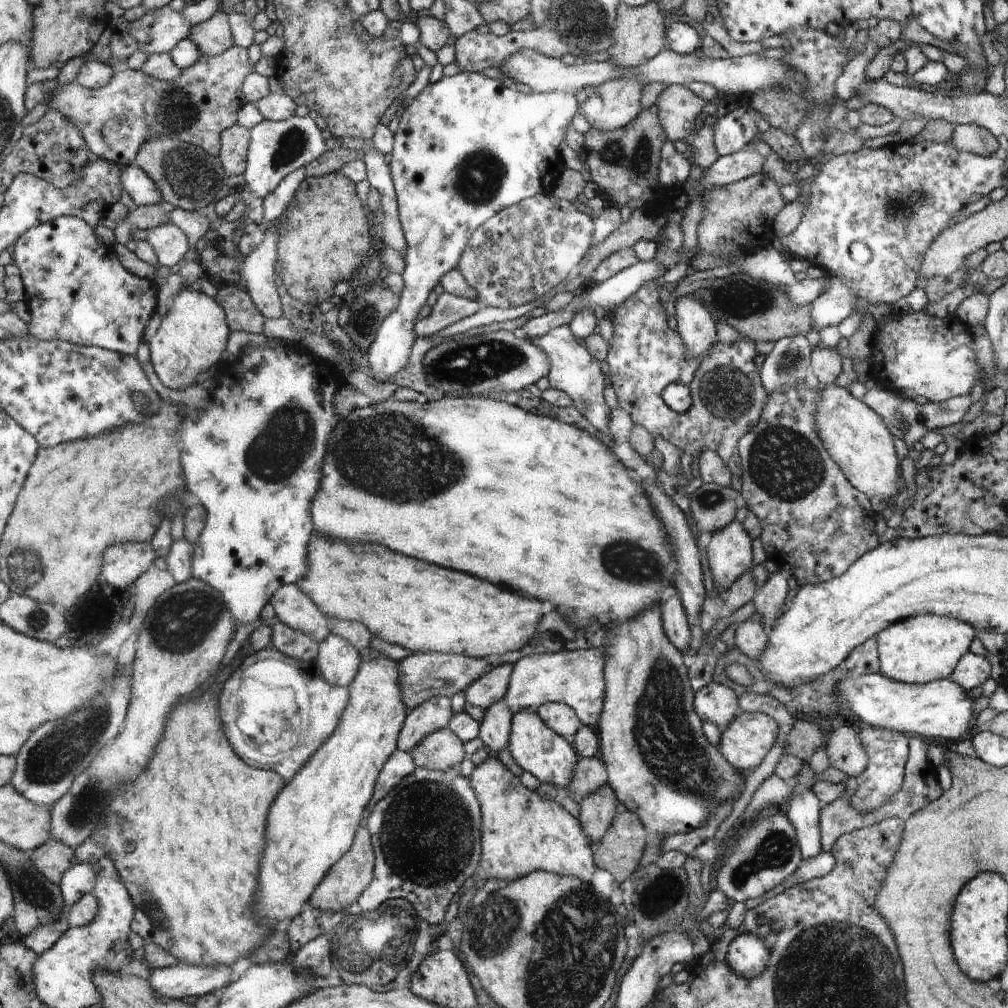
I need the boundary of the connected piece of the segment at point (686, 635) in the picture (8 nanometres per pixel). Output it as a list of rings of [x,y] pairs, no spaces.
[[[672,595],[660,607],[666,636],[677,649],[688,650],[691,638],[690,626],[680,596]]]

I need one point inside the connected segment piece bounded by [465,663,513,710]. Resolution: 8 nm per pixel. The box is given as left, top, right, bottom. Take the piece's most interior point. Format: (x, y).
(492, 686)

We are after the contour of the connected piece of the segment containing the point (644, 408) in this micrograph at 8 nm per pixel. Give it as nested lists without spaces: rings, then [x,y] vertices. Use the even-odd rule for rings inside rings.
[[[654,281],[644,282],[629,299],[618,306],[612,319],[613,340],[609,342],[604,362],[608,364],[608,376],[619,407],[630,414],[636,425],[645,426],[654,438],[668,439],[680,453],[690,452],[695,456],[694,453],[699,448],[713,450],[730,469],[731,474],[740,475],[742,472],[740,440],[757,426],[768,399],[768,394],[762,386],[761,376],[758,376],[754,364],[754,356],[756,356],[754,341],[738,334],[737,339],[730,344],[718,340],[706,351],[706,354],[687,357],[687,348],[680,333],[677,330],[673,331],[667,325],[667,315],[664,304],[658,297],[658,286]],[[674,381],[681,382],[690,389],[693,403],[686,412],[674,412],[662,400],[662,391]]]

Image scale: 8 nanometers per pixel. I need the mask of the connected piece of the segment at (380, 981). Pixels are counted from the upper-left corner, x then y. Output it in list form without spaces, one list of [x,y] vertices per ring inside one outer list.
[[[388,899],[376,911],[346,914],[343,921],[334,926],[334,932],[330,940],[331,961],[343,982],[367,987],[384,986],[395,980],[402,968],[406,968],[414,942],[418,940],[418,932],[422,932],[422,919],[407,900]]]

